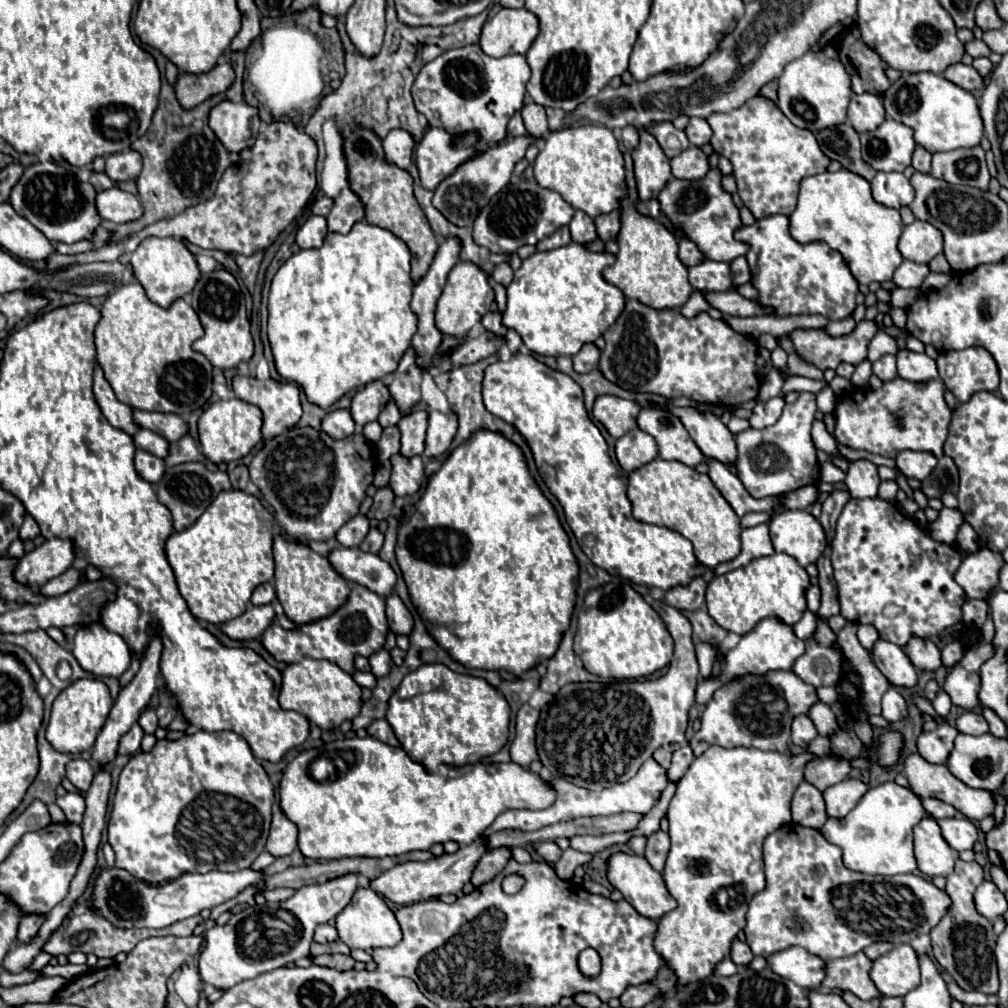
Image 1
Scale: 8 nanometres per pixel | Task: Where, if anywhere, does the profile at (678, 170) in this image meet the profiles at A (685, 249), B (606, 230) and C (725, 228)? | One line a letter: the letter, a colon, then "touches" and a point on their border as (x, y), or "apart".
A: apart
B: apart
C: touches (698, 178)

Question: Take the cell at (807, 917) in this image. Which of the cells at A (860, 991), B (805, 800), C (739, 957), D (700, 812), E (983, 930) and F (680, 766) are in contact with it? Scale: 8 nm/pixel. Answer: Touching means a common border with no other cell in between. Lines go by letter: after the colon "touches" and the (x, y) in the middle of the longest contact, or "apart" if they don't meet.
A: touches (844, 956)
B: touches (805, 826)
C: touches (750, 948)
D: touches (756, 892)
E: touches (944, 912)
F: apart

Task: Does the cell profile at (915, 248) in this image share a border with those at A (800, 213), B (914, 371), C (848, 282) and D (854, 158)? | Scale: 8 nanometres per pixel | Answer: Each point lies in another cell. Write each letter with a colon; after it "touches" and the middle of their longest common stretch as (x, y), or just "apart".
A: touches (897, 243)
B: apart
C: apart
D: apart

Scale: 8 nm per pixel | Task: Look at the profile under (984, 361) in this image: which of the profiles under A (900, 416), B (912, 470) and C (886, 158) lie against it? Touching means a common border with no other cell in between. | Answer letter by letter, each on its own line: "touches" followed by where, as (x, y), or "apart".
A: touches (942, 381)
B: apart
C: apart

